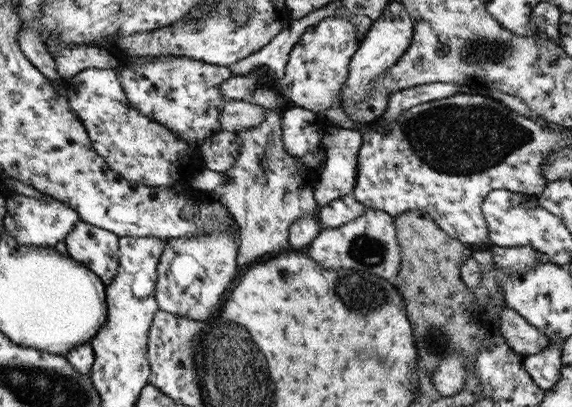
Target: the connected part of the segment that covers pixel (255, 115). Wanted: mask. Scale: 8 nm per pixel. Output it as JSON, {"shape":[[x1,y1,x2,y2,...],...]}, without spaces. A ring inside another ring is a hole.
{"shape":[[227,99,220,117,221,129,240,132,259,126,265,121,268,111,251,100]]}

